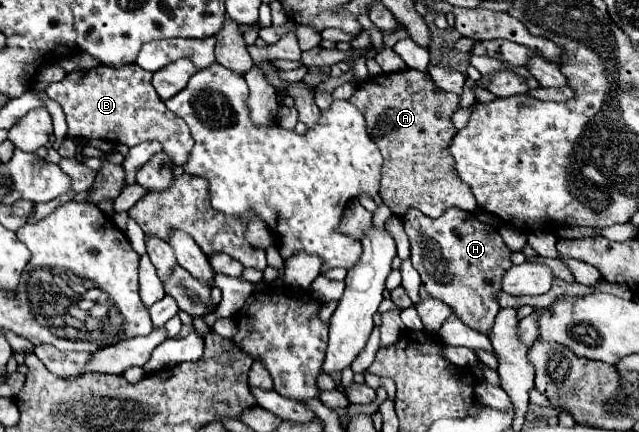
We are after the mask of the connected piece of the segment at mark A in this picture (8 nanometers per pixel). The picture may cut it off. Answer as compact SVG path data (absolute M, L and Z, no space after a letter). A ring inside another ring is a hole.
M406 69L368 77L356 85L350 103L356 103L368 115L368 131L384 157L380 197L394 215L402 217L410 207L420 209L428 217L440 217L448 207L476 211L474 195L452 171L452 157L446 151L458 133L452 115L458 111L460 95L440 89L424 71ZM418 195L424 195L426 201L418 201Z

